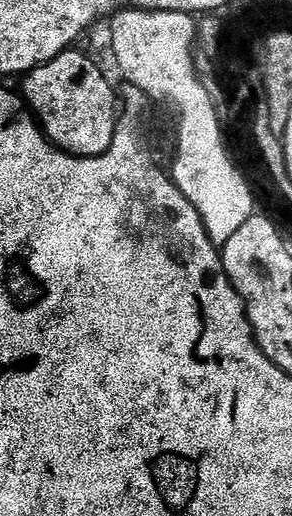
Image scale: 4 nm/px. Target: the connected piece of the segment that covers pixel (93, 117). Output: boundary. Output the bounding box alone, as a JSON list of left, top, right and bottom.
[21,49,117,159]

